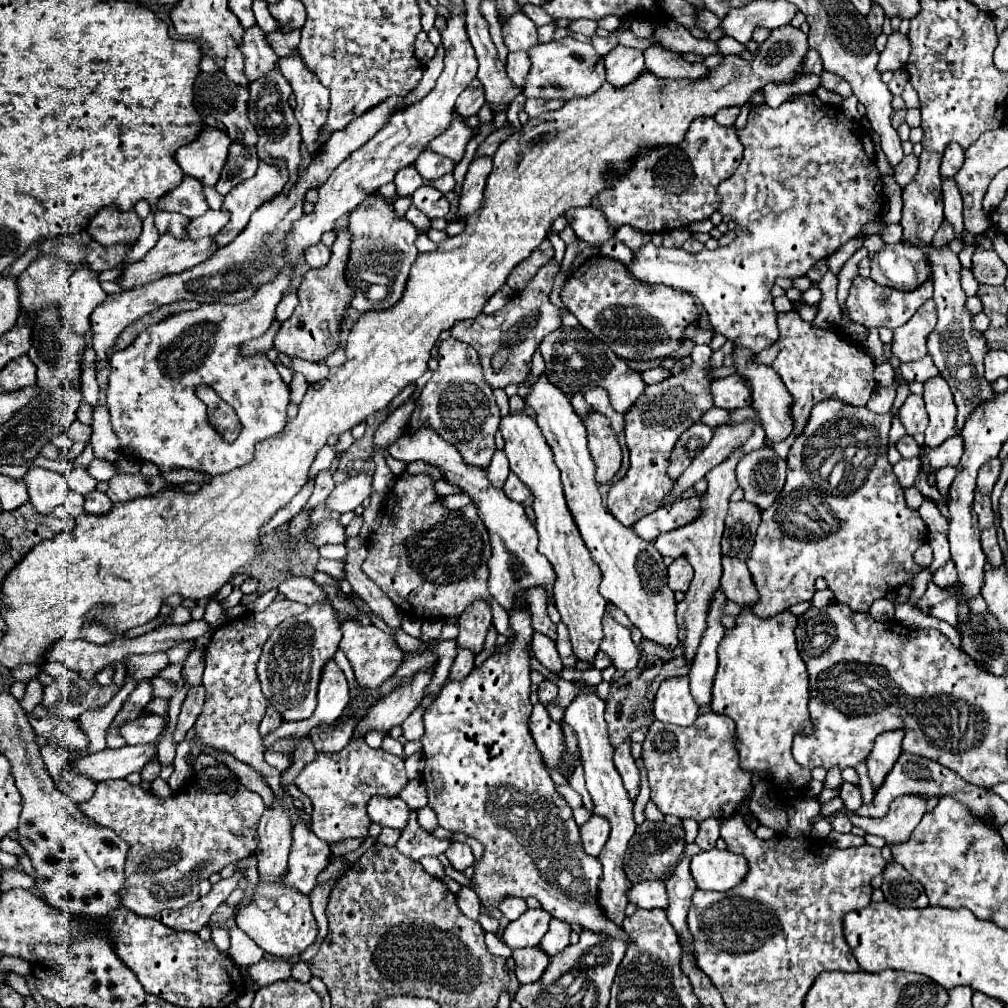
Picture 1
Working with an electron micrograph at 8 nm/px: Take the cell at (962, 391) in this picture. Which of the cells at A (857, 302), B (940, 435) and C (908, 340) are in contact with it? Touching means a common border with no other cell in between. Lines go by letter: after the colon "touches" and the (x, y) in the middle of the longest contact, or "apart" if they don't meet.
A: touches (932, 287)
B: touches (953, 400)
C: touches (934, 326)

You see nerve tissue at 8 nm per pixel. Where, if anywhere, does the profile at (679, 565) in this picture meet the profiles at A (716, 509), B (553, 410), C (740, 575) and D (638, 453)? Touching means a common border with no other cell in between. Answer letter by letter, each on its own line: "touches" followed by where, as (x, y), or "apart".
A: touches (692, 569)
B: touches (667, 581)
C: apart
D: apart

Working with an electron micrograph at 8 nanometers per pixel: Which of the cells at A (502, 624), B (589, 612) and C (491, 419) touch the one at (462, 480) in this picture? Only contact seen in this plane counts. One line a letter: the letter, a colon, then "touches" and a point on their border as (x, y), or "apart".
A: touches (502, 607)
B: touches (546, 559)
C: touches (448, 443)

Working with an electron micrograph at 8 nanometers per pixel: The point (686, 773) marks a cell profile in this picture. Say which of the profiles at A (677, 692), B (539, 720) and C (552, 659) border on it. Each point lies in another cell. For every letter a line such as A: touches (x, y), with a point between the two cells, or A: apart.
A: touches (675, 723)
B: apart
C: apart

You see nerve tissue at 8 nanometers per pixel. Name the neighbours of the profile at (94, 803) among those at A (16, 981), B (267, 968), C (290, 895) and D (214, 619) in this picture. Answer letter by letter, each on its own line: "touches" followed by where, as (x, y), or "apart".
A: apart
B: apart
C: touches (257, 830)
D: apart

